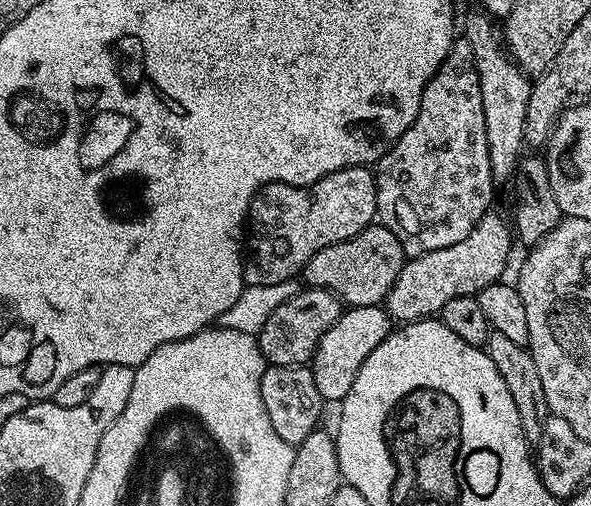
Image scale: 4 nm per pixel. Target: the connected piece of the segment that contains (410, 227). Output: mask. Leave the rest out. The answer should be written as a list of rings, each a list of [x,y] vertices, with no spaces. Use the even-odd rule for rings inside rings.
[[[456,39],[441,67],[423,89],[417,119],[393,143],[393,147],[373,166],[375,212],[386,229],[393,231],[404,254],[414,259],[423,253],[461,243],[492,208],[491,192],[497,189],[489,167],[489,139],[485,139],[485,107],[481,107],[479,72],[473,63],[473,47],[466,39]]]

